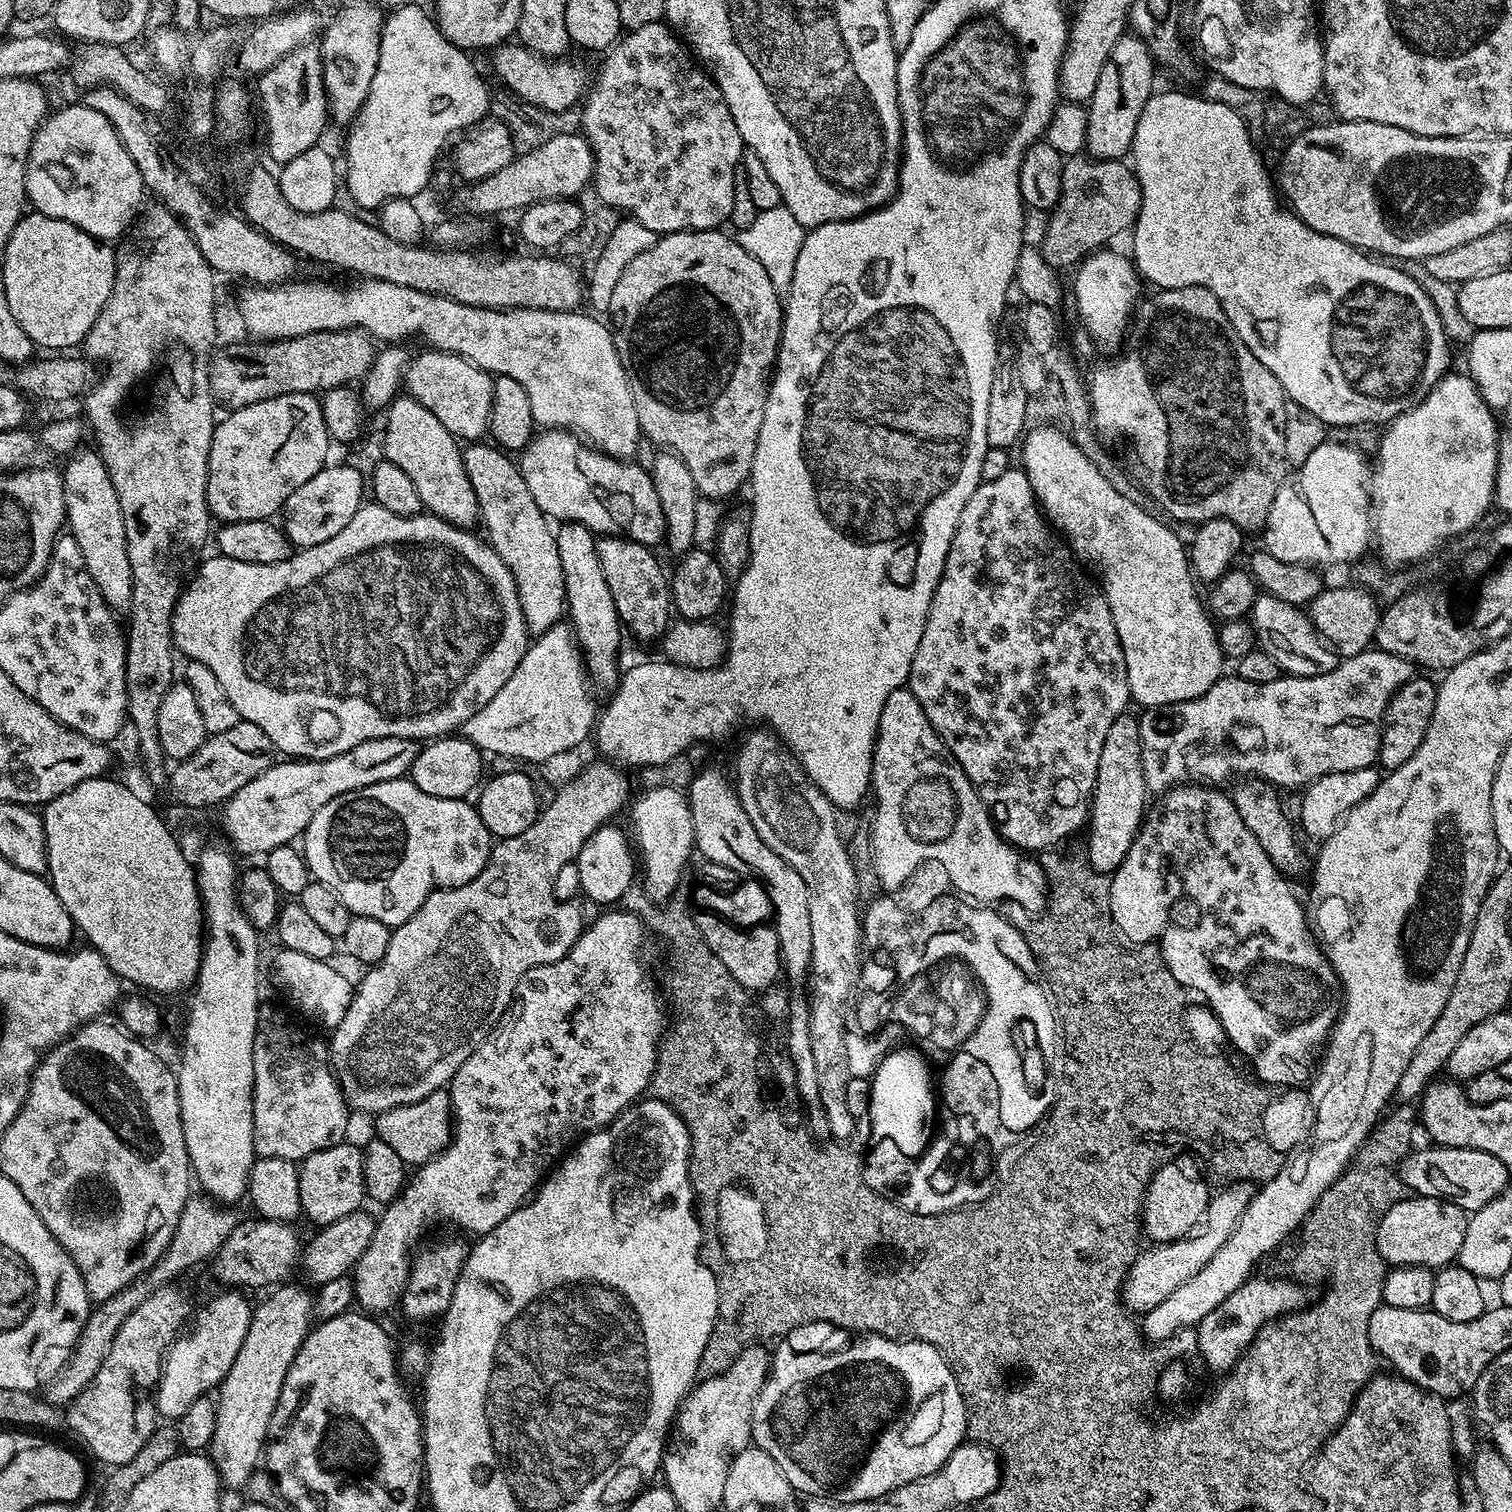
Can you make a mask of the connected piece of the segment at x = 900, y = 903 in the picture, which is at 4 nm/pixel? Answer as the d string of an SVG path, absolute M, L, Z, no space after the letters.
M1012 847L1012 856L1016 856L1016 860L1020 860L1020 864L1016 864L1016 872L1024 872L1024 864L1032 864L1032 868L1036 868L1036 872L1040 872L1040 884L1044 884L1044 903L1035 906L1034 908L1028 908L1028 904L1024 904L1024 900L1016 900L1016 896L976 896L976 892L964 892L964 888L958 888L957 884L954 883L956 876L952 876L952 872L948 872L944 869L942 865L933 860L924 860L922 864L916 864L916 869L914 870L914 876L912 879L906 882L901 882L900 884L888 884L882 889L882 894L890 898L890 902L897 907L899 911L906 914L918 914L922 909L928 904L928 902L938 902L940 900L940 894L950 894L950 892L958 892L962 894L968 902L972 902L974 906L978 908L996 908L1004 898L1008 898L1010 904L1016 904L1016 906L1022 906L1026 910L1025 923L1031 923L1034 920L1041 920L1047 917L1047 913L1050 913L1051 907L1053 907L1053 902L1056 899L1056 891L1054 887L1054 881L1052 877L1047 875L1047 871L1042 868L1042 854L1043 849L1030 850L1029 848L1018 848Z

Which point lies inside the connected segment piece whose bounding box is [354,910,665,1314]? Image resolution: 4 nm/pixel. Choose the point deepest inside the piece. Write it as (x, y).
(578, 1044)

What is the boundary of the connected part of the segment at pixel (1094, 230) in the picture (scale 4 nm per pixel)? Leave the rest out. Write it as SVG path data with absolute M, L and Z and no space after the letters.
M1068 156L1062 170L1062 194L1047 217L1044 237L1038 249L1052 269L1071 269L1085 256L1103 249L1115 236L1120 236L1135 225L1142 194L1135 171L1124 160L1096 160L1093 156Z

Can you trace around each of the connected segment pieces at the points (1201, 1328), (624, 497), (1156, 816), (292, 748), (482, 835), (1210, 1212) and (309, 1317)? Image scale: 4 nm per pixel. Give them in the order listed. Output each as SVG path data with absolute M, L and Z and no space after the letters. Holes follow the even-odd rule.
M1259 1276L1238 1286L1238 1290L1234 1290L1234 1294L1230 1294L1230 1298L1218 1306L1218 1310L1210 1310L1210 1314L1206 1314L1206 1318L1202 1318L1202 1322L1196 1325L1194 1335L1198 1356L1204 1359L1210 1371L1217 1374L1230 1371L1265 1324L1301 1311L1309 1303L1310 1297L1302 1285L1292 1280L1271 1280L1268 1276Z
M550 428L540 430L533 435L532 441L527 448L518 456L518 467L522 478L526 478L526 486L530 486L530 494L534 494L534 502L538 502L538 506L544 511L544 515L556 522L567 522L569 524L581 524L586 526L591 532L597 534L607 534L610 536L623 536L639 544L656 546L656 543L665 539L666 518L662 512L662 502L658 500L658 490L652 481L651 471L647 467L639 468L638 465L632 464L636 462L625 462L623 459L615 456L608 456L605 452L601 452L598 448L593 448L591 444L585 442L577 433L569 432L567 428Z
M1178 784L1174 788L1169 788L1163 793L1162 798L1156 805L1153 803L1147 809L1144 823L1140 826L1140 832L1134 838L1130 846L1130 854L1118 866L1118 870L1111 875L1111 884L1108 885L1108 900L1115 908L1116 920L1120 922L1120 927L1124 928L1126 938L1130 944L1134 939L1144 940L1149 936L1156 936L1162 930L1166 932L1164 937L1164 950L1167 953L1168 964L1171 965L1178 982L1185 990L1197 992L1200 996L1205 996L1207 1007L1215 1012L1216 1017L1222 1022L1227 1043L1233 1044L1246 1059L1252 1063L1252 1068L1257 1081L1268 1084L1285 1084L1285 1089L1299 1089L1307 1085L1314 1076L1314 1060L1312 1055L1316 1052L1316 1047L1323 1045L1329 1039L1332 1027L1336 1025L1336 1018L1340 1014L1342 1007L1342 985L1336 976L1336 971L1330 966L1330 962L1324 957L1324 949L1320 947L1313 929L1310 927L1309 917L1304 916L1304 908L1300 905L1298 897L1292 893L1289 877L1282 875L1266 858L1266 850L1258 846L1258 838L1246 830L1246 822L1238 815L1238 810L1234 806L1231 795L1227 791L1216 786L1207 784ZM1178 919L1182 919L1186 925L1182 928L1174 926Z
M364 502L361 503L360 508L354 514L354 518L350 518L350 522L346 522L346 526L342 526L342 530L338 530L338 534L334 534L334 538L330 538L326 542L318 542L318 546L301 548L295 554L289 556L288 559L277 564L238 562L234 558L213 554L205 564L203 561L195 569L194 575L187 581L184 591L180 594L180 601L176 603L176 613L172 615L172 642L175 651L181 657L188 656L184 658L189 661L197 660L202 662L202 666L210 666L210 670L214 670L218 682L222 682L222 690L226 690L226 698L230 698L234 710L238 710L240 719L246 722L254 722L254 726L258 726L258 730L262 730L262 734L266 734L266 738L270 738L270 742L275 746L277 753L288 758L303 758L306 760L334 758L338 754L346 754L346 750L354 750L354 746L359 746L361 742L370 742L370 738L410 738L417 742L431 742L437 738L443 738L463 729L466 718L478 714L478 710L482 710L482 706L486 706L486 702L490 702L490 698L494 698L494 694L498 694L498 690L502 690L506 678L510 678L510 674L514 674L518 662L522 662L524 651L527 650L530 643L530 633L526 622L522 618L522 606L518 602L516 583L506 566L506 562L502 562L502 558L498 558L498 554L492 549L492 545L488 543L487 539L480 537L479 540L474 533L475 531L458 528L456 525L431 514L399 516L398 514L390 514L390 510L386 510L380 504Z
M401 778L390 782L378 782L374 786L366 786L362 790L354 790L350 794L338 794L338 798L326 802L326 806L322 806L322 810L318 810L318 814L314 814L314 818L310 818L308 828L302 837L302 851L313 881L330 886L330 890L334 890L334 894L338 894L338 898L342 898L342 902L346 902L346 906L352 911L353 916L374 918L388 928L394 929L402 922L409 920L418 910L418 906L422 906L422 902L426 902L428 895L437 888L457 888L473 880L486 866L488 856L492 853L493 843L494 838L486 830L482 818L467 799L434 798L434 794L426 794L423 790L418 790L418 786L414 786L411 778Z
M1237 1180L1223 1186L1225 1188L1217 1196L1215 1193L1209 1199L1202 1230L1169 1244L1152 1244L1145 1252L1144 1249L1137 1251L1122 1289L1122 1303L1129 1313L1143 1314L1154 1310L1154 1306L1158 1306L1158 1302L1163 1302L1169 1294L1174 1294L1174 1290L1178 1290L1182 1282L1190 1282L1190 1278L1194 1278L1194 1274L1198 1274L1198 1270L1202 1270L1202 1266L1206 1266L1206 1262L1210 1262L1210 1258L1218 1254L1226 1238L1234 1234L1246 1206L1250 1206L1257 1185L1251 1180Z
M292 1283L273 1287L267 1293L269 1296L253 1307L246 1342L242 1342L242 1350L238 1350L234 1366L230 1366L218 1389L216 1429L210 1445L210 1459L220 1472L220 1482L225 1489L242 1487L251 1478L256 1463L259 1460L261 1463L268 1427L282 1394L282 1382L286 1382L286 1370L290 1370L314 1324L313 1293Z

